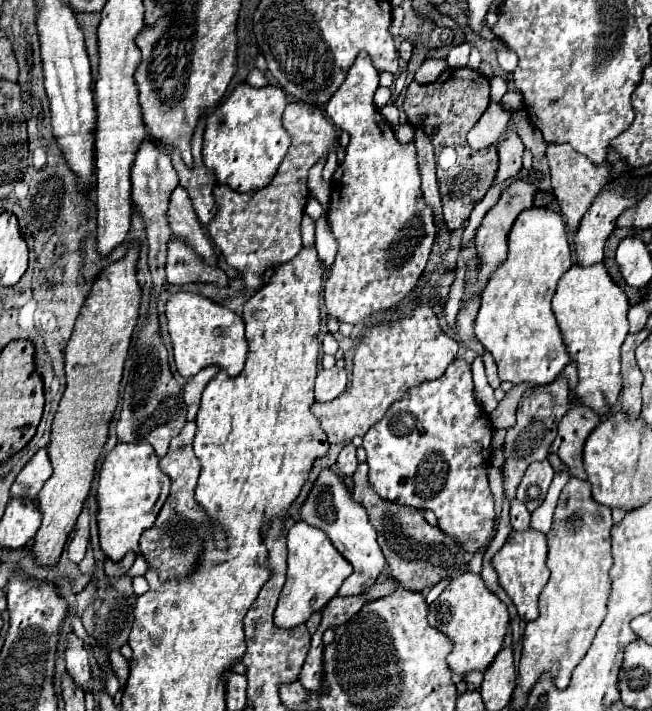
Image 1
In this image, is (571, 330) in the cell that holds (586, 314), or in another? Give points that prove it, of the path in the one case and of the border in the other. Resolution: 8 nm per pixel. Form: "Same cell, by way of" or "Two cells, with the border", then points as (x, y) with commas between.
Same cell, by way of (577, 323)

